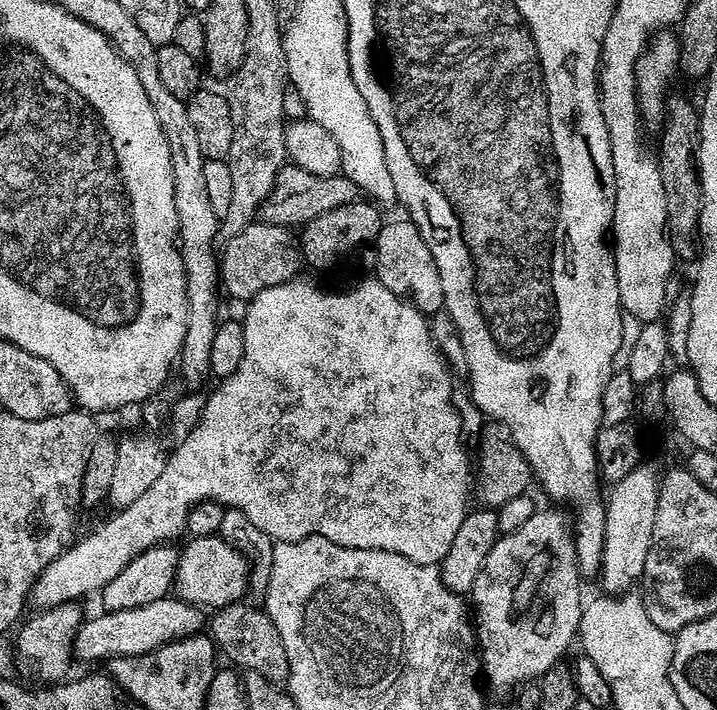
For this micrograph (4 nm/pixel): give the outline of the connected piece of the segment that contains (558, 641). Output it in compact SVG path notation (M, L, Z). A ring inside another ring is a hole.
M537 510L530 518L530 522L524 523L518 530L501 535L495 546L490 550L490 554L486 554L486 562L482 566L482 570L478 570L478 578L474 582L474 586L470 593L470 599L476 603L476 612L474 608L474 631L478 641L482 676L489 689L492 687L496 692L508 692L512 688L512 692L529 682L535 681L537 678L543 676L546 670L550 670L554 665L561 663L563 656L560 655L562 655L571 644L574 644L578 636L580 614L582 611L580 580L582 581L582 573L580 567L576 564L576 542L574 539L574 532L570 527L570 520L567 520L562 513Z

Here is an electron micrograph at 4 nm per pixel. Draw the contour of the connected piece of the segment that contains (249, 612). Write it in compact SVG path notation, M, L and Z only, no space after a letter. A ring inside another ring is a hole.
M249 602L227 604L225 608L217 608L210 616L210 635L219 651L233 660L233 665L241 669L262 674L272 684L281 686L288 683L288 659L282 646L282 638L278 634L278 626L268 617L263 607L254 608Z

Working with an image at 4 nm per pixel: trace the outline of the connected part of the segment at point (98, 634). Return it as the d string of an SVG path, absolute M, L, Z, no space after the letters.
M165 598L158 602L146 602L146 606L134 606L130 610L104 610L101 613L93 620L85 619L76 632L72 650L77 661L107 662L113 656L141 656L143 652L155 652L173 640L197 635L203 629L200 627L206 624L205 613L197 605L188 604L179 598Z

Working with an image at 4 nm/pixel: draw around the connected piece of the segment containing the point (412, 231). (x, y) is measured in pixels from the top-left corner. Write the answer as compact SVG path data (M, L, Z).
M411 219L392 220L381 223L380 233L374 245L376 251L376 269L374 275L377 280L384 281L393 290L409 288L420 295L418 304L425 313L441 311L444 307L444 295L442 294L442 278L438 274L438 266L430 254L430 246L422 238L418 226Z

